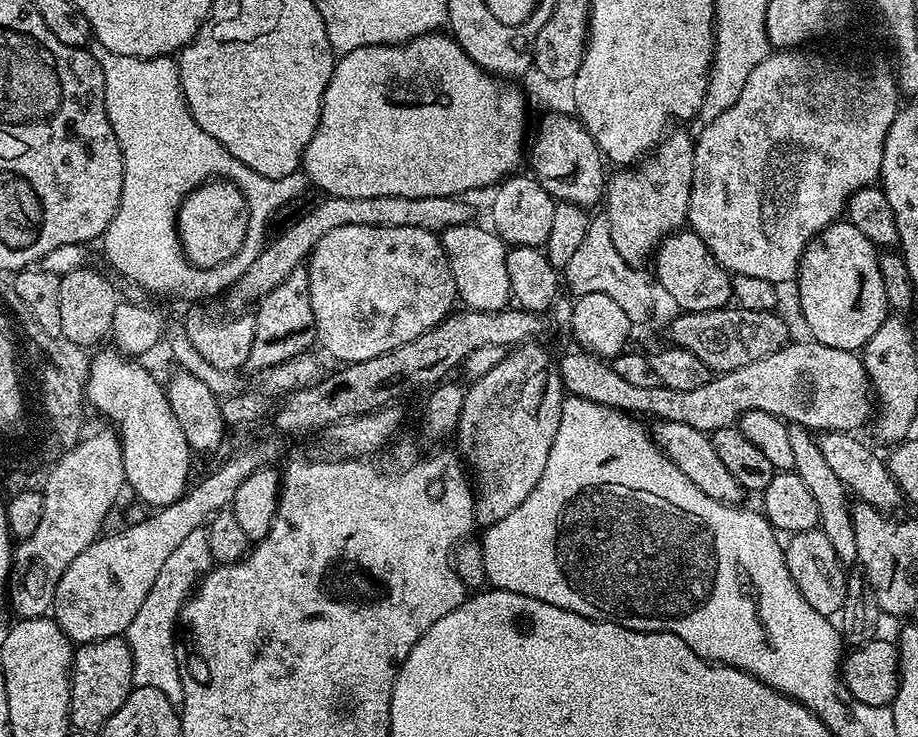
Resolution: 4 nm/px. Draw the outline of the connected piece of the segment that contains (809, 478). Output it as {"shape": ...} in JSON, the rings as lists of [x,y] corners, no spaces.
{"shape":[[[799,426],[790,427],[790,447],[792,457],[794,457],[794,466],[791,471],[796,472],[798,478],[802,478],[802,482],[806,482],[806,487],[810,489],[810,495],[814,498],[815,505],[818,506],[820,531],[826,534],[826,538],[830,538],[830,546],[841,565],[855,565],[857,563],[858,542],[854,542],[850,492],[834,474],[833,468],[829,467],[825,455],[819,449],[817,437],[811,431]]]}

